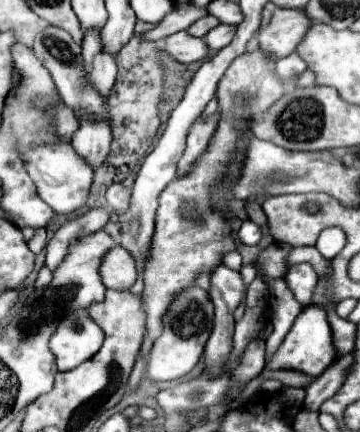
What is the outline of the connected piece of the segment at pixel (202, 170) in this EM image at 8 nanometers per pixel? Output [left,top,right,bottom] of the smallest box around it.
[131,48,285,386]

